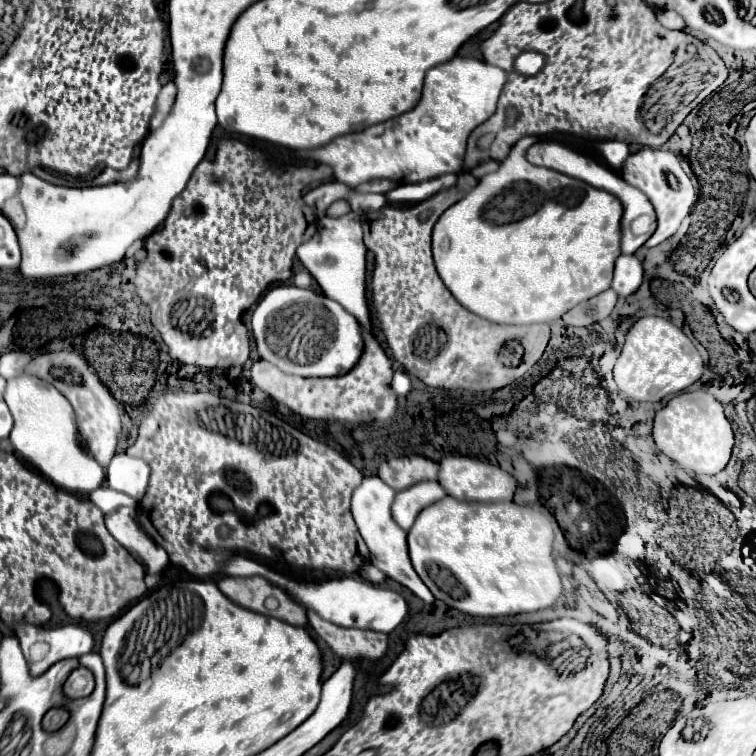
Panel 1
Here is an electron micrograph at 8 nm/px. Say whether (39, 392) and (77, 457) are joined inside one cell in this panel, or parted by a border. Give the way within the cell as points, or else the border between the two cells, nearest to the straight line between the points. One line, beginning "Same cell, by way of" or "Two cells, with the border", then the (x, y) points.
Same cell, by way of (54, 426)

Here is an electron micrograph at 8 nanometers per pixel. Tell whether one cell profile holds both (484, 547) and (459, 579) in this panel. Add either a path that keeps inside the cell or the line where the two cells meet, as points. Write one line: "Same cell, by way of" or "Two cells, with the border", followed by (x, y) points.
Same cell, by way of (463, 559)

